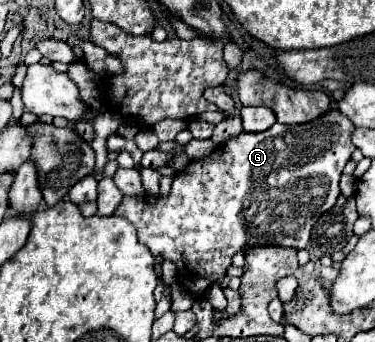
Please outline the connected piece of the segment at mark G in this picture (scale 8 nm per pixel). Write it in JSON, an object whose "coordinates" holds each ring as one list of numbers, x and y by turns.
{"coordinates":[[333,107,311,123,275,123,263,133,241,133,225,145,219,145,211,155,189,161,189,165,173,179,169,197,123,197,115,215,125,217,137,227,139,241,145,243,153,255,163,255,163,259,173,261,179,273,179,285,183,285,193,297,199,297,211,283,221,281,231,265,231,255,237,251,257,245,307,247,315,221,335,205,341,193,339,177,355,151,351,141,353,129,355,125]]}

